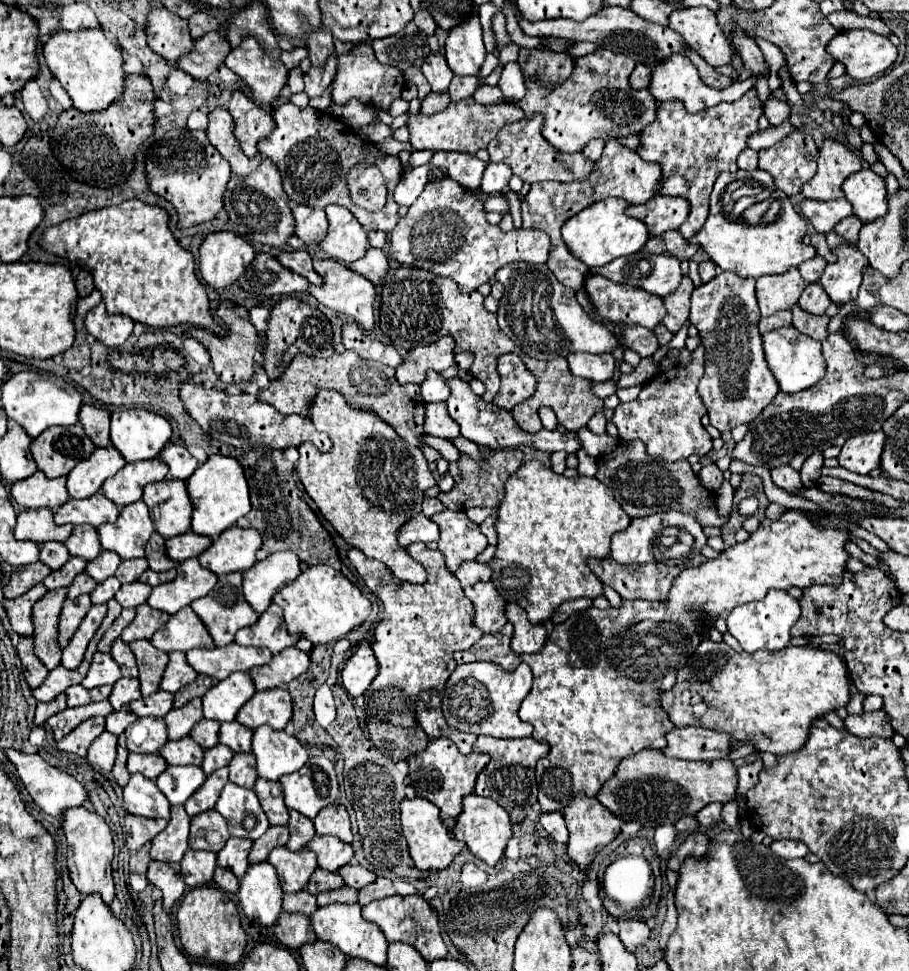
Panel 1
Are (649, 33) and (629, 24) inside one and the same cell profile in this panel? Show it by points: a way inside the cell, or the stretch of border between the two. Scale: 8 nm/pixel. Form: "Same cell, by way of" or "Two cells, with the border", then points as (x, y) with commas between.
Same cell, by way of (641, 25)

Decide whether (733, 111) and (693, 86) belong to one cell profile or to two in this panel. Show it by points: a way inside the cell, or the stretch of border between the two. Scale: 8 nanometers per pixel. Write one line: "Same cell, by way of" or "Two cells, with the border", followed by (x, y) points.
Two cells, with the border (698, 112), (712, 108), (712, 106), (716, 106), (720, 102), (735, 102), (744, 95)

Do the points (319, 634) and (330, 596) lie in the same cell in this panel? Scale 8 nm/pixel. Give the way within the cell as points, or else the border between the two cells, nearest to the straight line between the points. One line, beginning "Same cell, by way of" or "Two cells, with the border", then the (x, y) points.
Same cell, by way of (327, 615)

